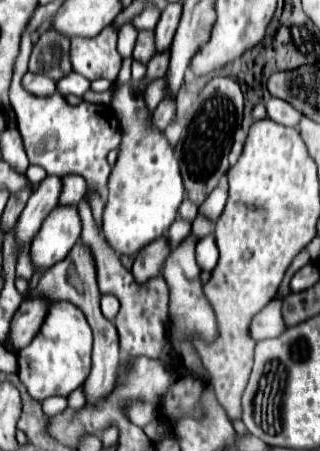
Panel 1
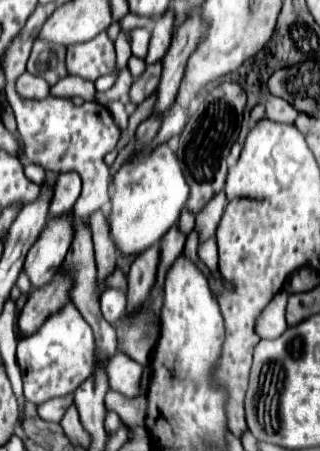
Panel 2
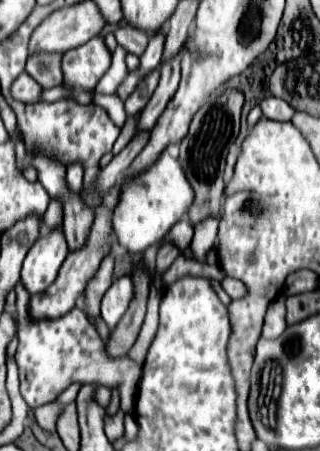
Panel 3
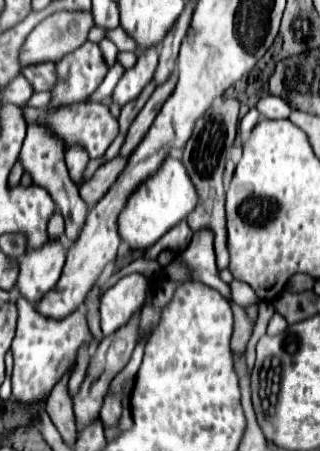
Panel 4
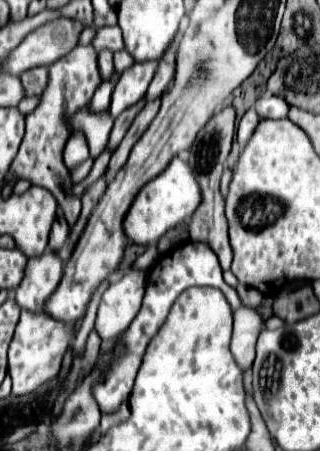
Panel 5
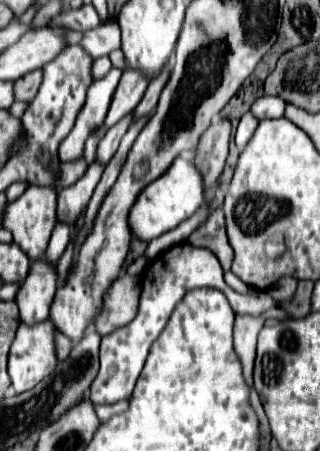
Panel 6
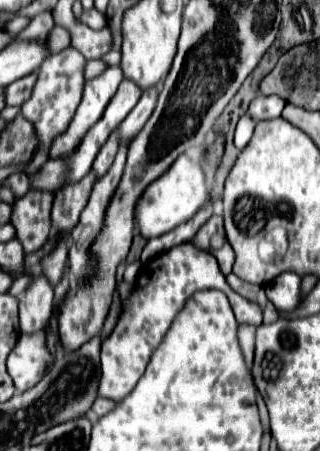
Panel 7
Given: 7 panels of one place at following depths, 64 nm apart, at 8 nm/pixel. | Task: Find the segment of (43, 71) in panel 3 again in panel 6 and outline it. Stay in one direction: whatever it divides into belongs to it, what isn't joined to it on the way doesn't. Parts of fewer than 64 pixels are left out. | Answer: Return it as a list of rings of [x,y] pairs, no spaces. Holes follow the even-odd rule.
[[[32,70],[32,72],[24,74],[20,80],[16,80],[16,86],[14,86],[16,100],[30,102],[40,88],[40,80],[42,80],[42,70]]]

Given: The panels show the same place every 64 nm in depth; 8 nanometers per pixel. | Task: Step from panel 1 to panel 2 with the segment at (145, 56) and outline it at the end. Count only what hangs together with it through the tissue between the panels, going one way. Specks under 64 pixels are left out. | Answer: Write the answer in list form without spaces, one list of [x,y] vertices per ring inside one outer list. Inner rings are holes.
[[[136,28],[130,32],[130,42],[132,42],[132,54],[136,58],[142,58],[148,54],[148,40],[150,40],[150,30],[148,28]]]

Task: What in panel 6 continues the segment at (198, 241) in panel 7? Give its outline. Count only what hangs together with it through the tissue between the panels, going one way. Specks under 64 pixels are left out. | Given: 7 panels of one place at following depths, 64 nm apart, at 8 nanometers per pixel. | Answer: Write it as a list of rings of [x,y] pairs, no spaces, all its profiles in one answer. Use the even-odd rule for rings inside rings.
[[[212,210],[210,216],[206,218],[206,222],[202,222],[192,234],[190,234],[190,244],[192,246],[202,246],[208,248],[216,254],[216,258],[220,260],[222,268],[228,272],[234,252],[232,246],[228,244],[226,238],[226,226],[224,226],[224,212],[222,210]]]

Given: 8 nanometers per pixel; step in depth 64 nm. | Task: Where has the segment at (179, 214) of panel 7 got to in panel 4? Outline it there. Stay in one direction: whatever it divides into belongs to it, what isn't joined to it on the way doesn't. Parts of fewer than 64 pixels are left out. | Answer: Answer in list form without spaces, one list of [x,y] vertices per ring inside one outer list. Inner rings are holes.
[[[168,156],[164,160],[164,166],[160,166],[152,176],[148,176],[148,180],[138,184],[132,196],[128,198],[130,198],[128,206],[124,206],[124,212],[120,212],[118,228],[120,228],[120,238],[128,242],[132,250],[150,248],[170,228],[174,228],[180,220],[184,220],[198,202],[196,188],[190,182],[184,164],[172,156]]]

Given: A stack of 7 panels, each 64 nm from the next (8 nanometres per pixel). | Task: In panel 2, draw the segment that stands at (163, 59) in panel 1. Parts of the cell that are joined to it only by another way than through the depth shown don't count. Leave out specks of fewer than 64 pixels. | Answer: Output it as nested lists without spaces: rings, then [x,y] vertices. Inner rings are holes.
[[[158,60],[156,64],[150,64],[146,68],[146,72],[132,84],[132,88],[130,88],[130,102],[134,106],[144,102],[144,98],[148,98],[156,90],[156,86],[160,82],[160,72],[162,72],[162,60]]]

